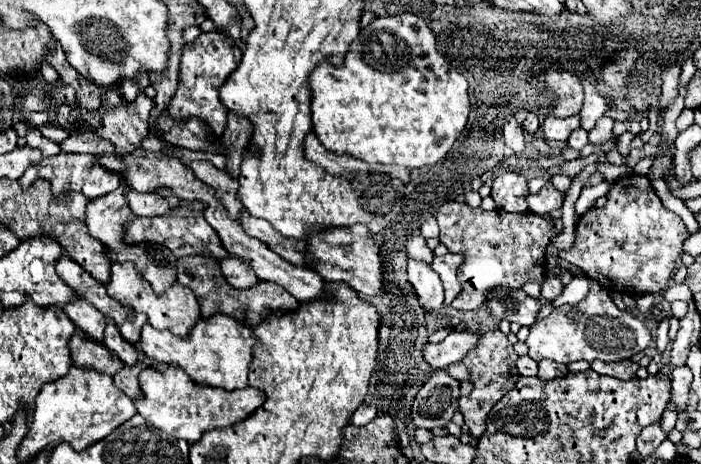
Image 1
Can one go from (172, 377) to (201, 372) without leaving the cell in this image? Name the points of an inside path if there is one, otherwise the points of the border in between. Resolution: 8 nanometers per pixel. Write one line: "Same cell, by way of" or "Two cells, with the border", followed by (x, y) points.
Two cells, with the border (168, 364), (177, 364), (179, 367), (182, 367), (182, 370), (200, 386), (218, 387), (227, 391), (241, 390), (248, 386)

